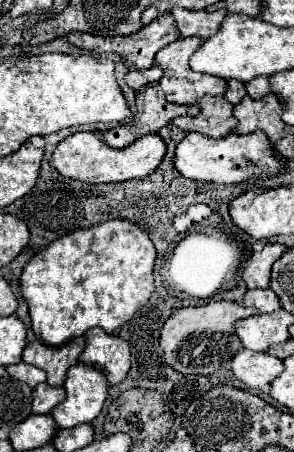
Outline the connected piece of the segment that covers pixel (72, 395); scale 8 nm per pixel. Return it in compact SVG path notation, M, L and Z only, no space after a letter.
M78 363L68 369L62 387L66 391L66 399L50 411L50 415L56 419L56 425L60 429L68 429L82 423L92 423L108 395L104 375L100 375L96 367Z

